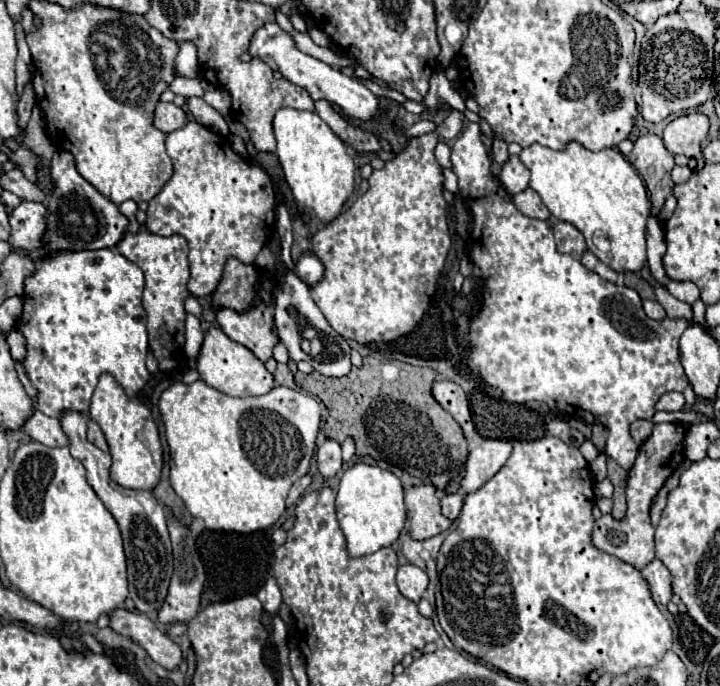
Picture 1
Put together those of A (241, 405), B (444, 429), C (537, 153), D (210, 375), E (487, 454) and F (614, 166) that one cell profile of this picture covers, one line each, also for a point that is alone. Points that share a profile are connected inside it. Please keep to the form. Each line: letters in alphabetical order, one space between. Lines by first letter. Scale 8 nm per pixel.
A
B
C F
D
E

